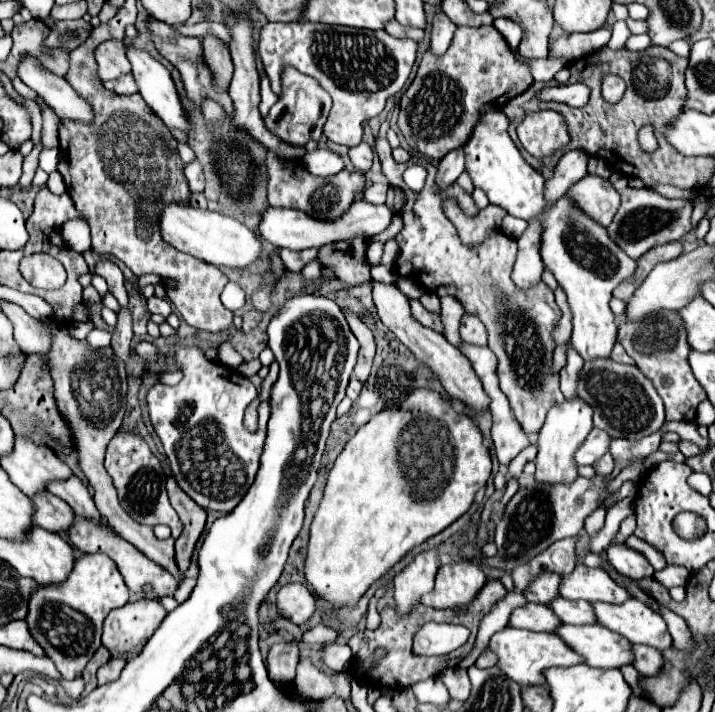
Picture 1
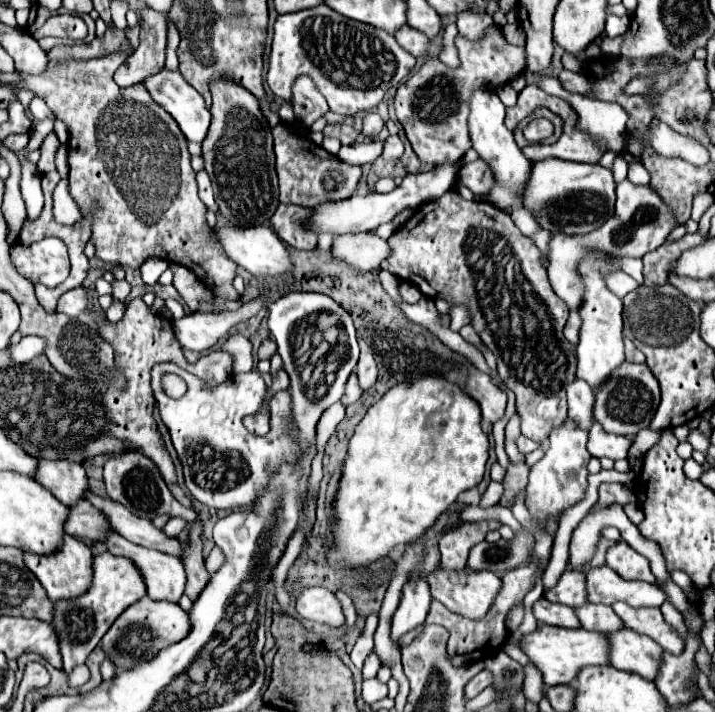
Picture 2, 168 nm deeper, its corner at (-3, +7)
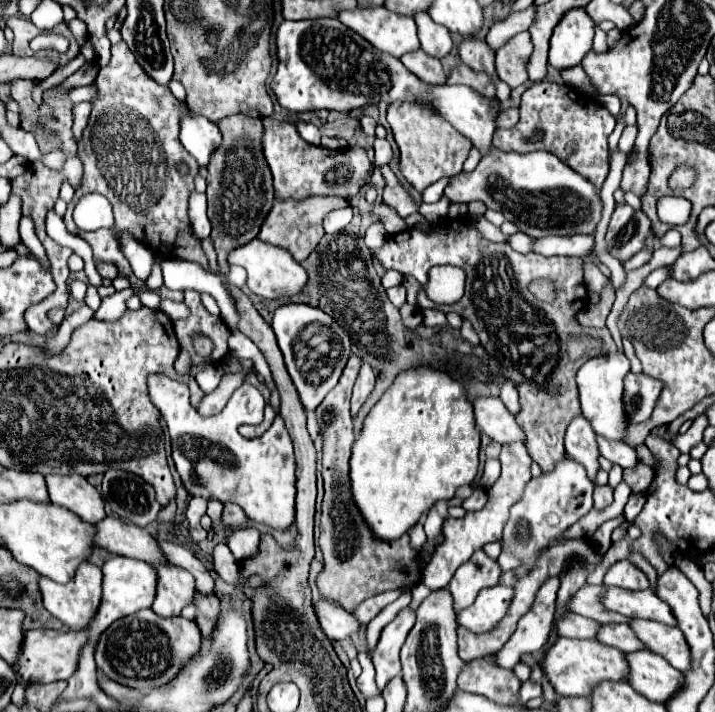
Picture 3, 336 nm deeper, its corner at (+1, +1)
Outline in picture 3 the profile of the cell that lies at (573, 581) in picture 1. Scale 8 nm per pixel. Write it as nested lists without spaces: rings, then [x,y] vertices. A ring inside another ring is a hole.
[[[605,587],[605,593],[601,595],[601,603],[605,609],[621,613],[625,617],[641,617],[641,619],[653,619],[665,625],[675,625],[675,617],[671,615],[671,609],[665,601],[661,601],[651,589],[645,591],[627,591],[619,587]]]

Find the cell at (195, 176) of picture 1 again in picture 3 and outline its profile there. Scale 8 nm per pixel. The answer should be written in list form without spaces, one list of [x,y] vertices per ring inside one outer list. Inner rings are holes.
[[[197,191],[191,193],[191,199],[189,199],[189,219],[191,219],[191,225],[193,225],[193,233],[199,239],[209,237],[211,223],[209,223],[209,217],[207,217],[205,193],[197,193]]]

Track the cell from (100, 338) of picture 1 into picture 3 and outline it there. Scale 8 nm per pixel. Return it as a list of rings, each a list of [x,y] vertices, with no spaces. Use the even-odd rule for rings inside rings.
[[[125,289],[119,293],[113,293],[111,297],[105,297],[101,301],[101,307],[95,311],[95,319],[99,321],[117,321],[127,311],[127,299],[133,295],[133,289]]]

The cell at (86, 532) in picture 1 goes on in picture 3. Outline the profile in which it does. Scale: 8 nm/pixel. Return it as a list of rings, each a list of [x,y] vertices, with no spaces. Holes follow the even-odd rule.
[[[153,565],[157,571],[157,595],[153,601],[153,611],[161,617],[179,615],[185,605],[191,603],[195,593],[195,579],[189,571],[177,565]]]

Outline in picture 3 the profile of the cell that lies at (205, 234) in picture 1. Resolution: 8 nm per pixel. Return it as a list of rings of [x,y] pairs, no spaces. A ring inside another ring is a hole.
[[[253,239],[253,241],[233,249],[229,253],[229,263],[231,265],[241,265],[247,271],[247,287],[255,295],[261,295],[261,297],[267,297],[267,299],[297,295],[307,281],[307,271],[289,255],[289,251],[285,251],[277,245],[265,243],[261,239]]]

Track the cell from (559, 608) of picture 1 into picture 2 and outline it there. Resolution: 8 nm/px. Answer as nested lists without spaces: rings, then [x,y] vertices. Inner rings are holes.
[[[587,603],[581,609],[575,609],[577,617],[581,621],[581,625],[589,631],[603,631],[603,633],[615,633],[619,629],[623,629],[623,621],[615,615],[615,611],[611,607],[605,605],[595,605],[595,603]]]

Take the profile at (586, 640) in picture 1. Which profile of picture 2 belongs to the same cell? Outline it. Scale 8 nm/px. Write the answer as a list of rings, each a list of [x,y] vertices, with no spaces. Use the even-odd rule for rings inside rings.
[[[631,629],[617,631],[609,635],[611,655],[609,663],[621,671],[637,673],[647,681],[655,681],[661,667],[663,649],[653,643],[647,635],[639,635]]]

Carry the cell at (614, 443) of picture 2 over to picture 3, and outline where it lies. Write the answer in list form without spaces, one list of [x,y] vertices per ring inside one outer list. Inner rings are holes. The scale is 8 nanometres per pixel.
[[[597,435],[597,445],[599,445],[599,453],[609,459],[615,465],[625,467],[635,467],[637,465],[637,453],[633,447],[629,447],[625,441],[613,441],[613,439],[601,439],[601,435]]]

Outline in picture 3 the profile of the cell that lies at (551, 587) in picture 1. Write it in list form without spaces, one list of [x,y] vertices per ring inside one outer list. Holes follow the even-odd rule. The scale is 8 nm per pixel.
[[[583,585],[575,595],[573,599],[569,599],[567,603],[567,609],[577,613],[577,615],[583,615],[583,617],[589,617],[589,619],[595,619],[599,623],[627,623],[629,619],[619,615],[619,613],[611,613],[607,611],[601,603],[599,603],[599,595],[603,593],[601,587],[595,587],[595,585]]]

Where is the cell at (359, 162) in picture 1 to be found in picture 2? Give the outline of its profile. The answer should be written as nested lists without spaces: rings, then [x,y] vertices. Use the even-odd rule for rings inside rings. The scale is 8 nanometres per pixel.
[[[367,113],[363,119],[363,135],[369,141],[371,137],[375,137],[381,129],[383,129],[383,119],[379,117],[379,113]]]

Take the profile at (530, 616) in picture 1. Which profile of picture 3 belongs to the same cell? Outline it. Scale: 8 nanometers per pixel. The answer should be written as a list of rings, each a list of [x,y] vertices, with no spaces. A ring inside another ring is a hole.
[[[565,613],[555,621],[555,631],[561,637],[571,637],[571,639],[595,639],[599,623],[575,613]]]

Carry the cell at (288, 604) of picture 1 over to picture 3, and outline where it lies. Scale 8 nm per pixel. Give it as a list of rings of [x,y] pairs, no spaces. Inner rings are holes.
[[[319,599],[315,603],[315,615],[329,639],[345,639],[359,629],[359,621],[349,611],[337,603],[329,603],[327,599]]]

